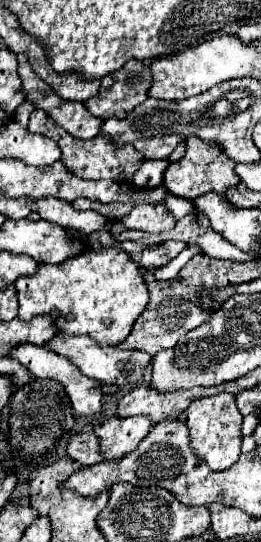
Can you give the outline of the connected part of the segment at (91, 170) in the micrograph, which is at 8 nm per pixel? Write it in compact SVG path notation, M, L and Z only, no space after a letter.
M34 110L28 122L28 130L32 134L42 134L48 136L52 140L58 142L58 146L62 148L62 162L66 164L66 168L84 180L116 180L116 182L130 182L134 172L140 168L142 164L142 156L140 152L136 152L136 148L132 144L126 146L116 146L112 144L112 138L108 134L98 134L92 140L78 140L74 136L70 136L64 128L60 128L44 110Z

